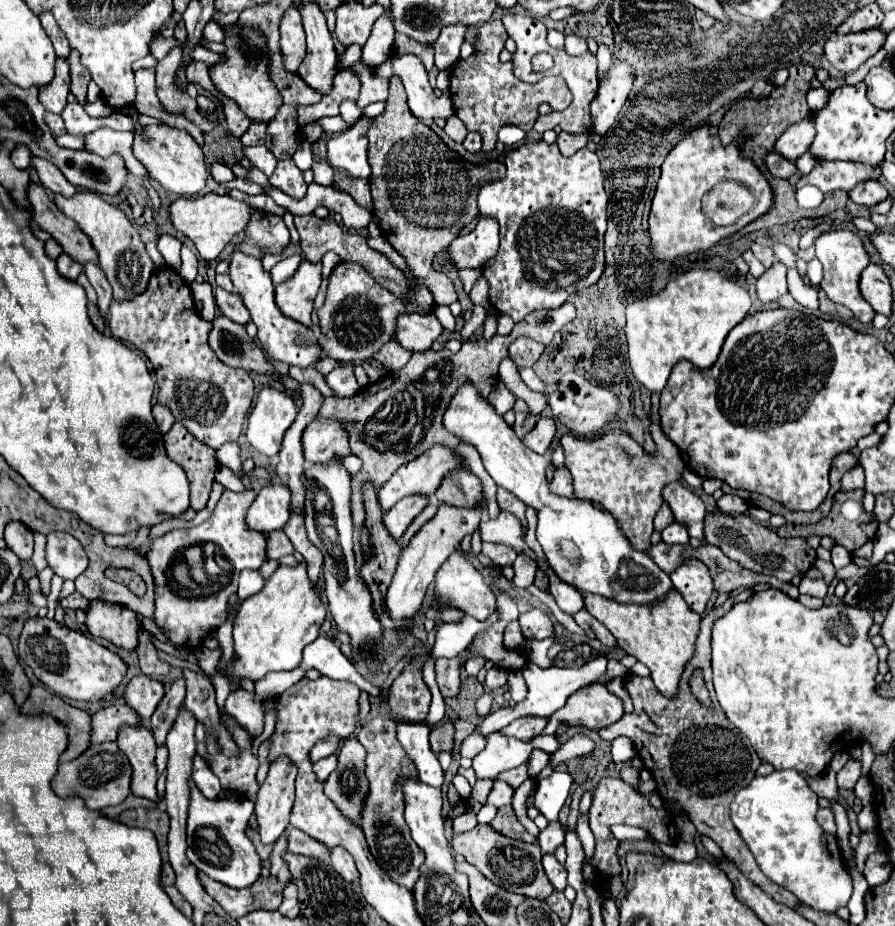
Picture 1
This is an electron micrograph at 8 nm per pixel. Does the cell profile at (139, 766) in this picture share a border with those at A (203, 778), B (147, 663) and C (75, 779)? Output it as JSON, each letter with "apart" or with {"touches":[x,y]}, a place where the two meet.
{"A":"apart","B":"apart","C":{"touches":[128,763]}}

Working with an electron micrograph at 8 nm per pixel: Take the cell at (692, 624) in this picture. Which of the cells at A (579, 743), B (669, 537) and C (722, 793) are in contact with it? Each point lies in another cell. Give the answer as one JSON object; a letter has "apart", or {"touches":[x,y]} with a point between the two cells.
{"A":"apart","B":"apart","C":{"touches":[682,672]}}

